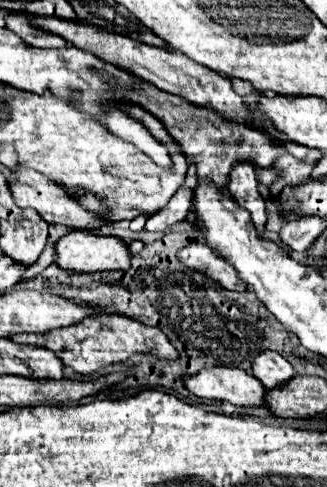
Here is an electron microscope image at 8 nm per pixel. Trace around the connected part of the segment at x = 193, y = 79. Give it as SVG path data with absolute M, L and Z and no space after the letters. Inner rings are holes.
M30 16L30 20L34 20L34 24L38 24L38 28L42 28L44 32L62 36L70 44L74 44L76 48L88 50L94 56L98 56L98 58L102 58L102 60L106 60L106 62L130 72L134 78L140 78L140 80L146 80L146 82L154 84L156 88L160 88L164 92L182 96L184 100L194 102L198 106L208 106L208 108L216 110L220 116L224 116L226 120L252 122L248 106L232 90L232 84L230 84L228 78L208 70L206 66L200 66L198 62L190 60L188 56L184 56L180 52L148 46L148 44L142 44L142 42L138 42L134 38L108 32L106 28L96 28L96 26L88 24L88 22L74 24L74 20L58 20L56 16Z

